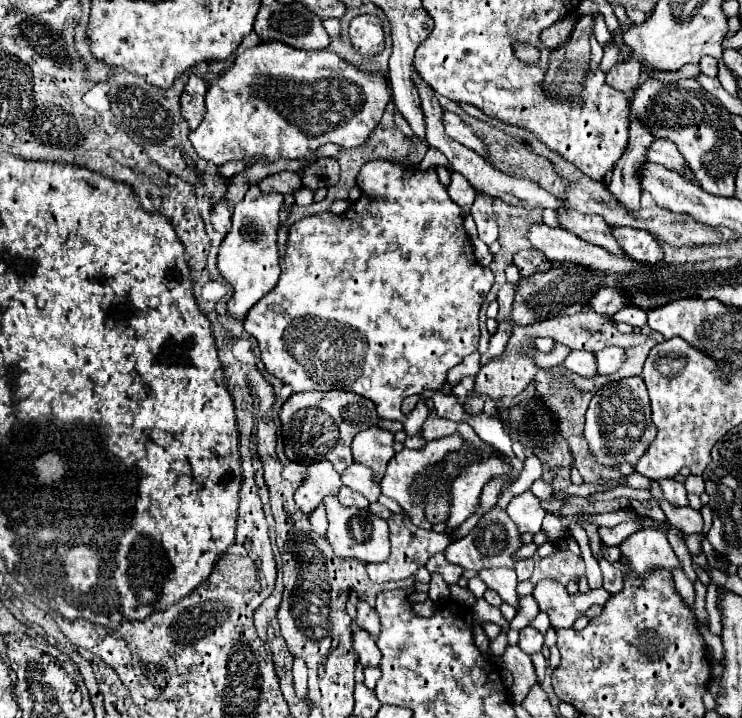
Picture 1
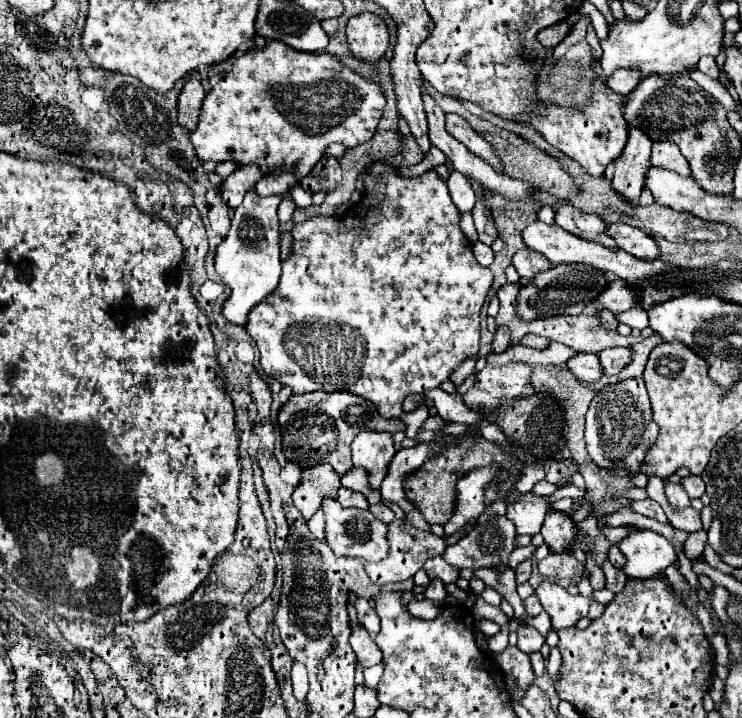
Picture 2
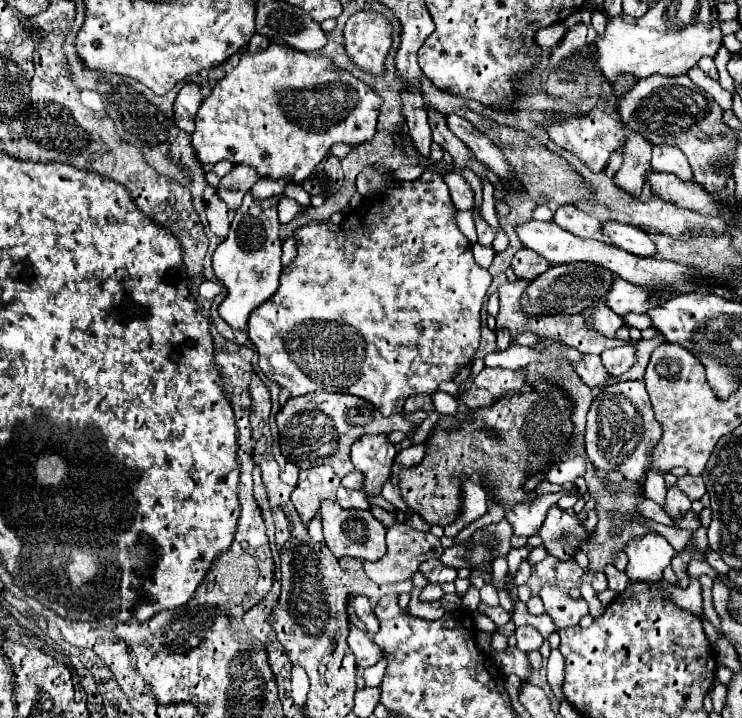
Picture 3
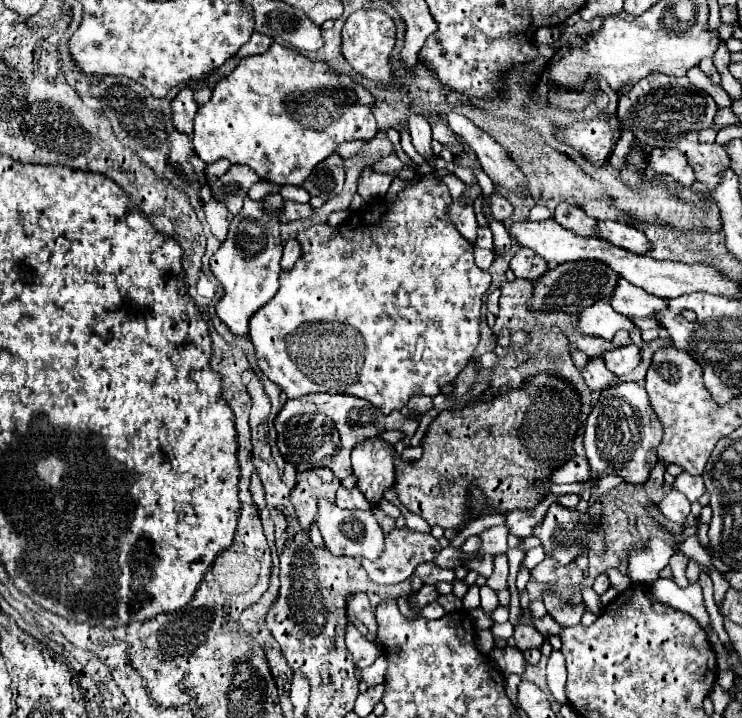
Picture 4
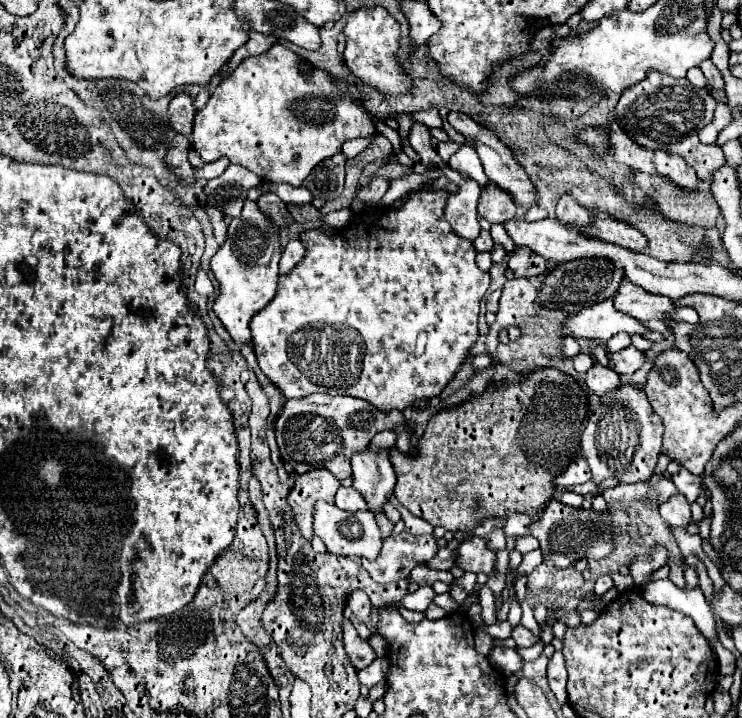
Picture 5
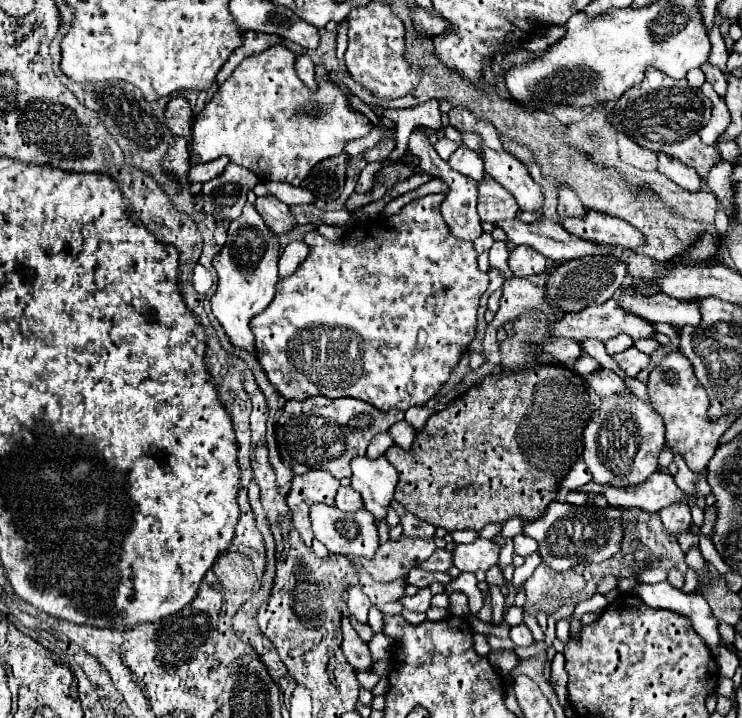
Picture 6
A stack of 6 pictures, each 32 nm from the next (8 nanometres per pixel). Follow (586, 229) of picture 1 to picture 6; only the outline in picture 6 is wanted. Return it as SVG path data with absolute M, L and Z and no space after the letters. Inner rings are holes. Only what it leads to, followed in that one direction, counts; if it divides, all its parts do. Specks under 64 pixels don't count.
M556 184L556 192L558 192L558 214L560 214L560 218L582 216L586 212L584 204L580 204L580 198L576 196L576 192L572 192L572 188L568 188L568 184Z

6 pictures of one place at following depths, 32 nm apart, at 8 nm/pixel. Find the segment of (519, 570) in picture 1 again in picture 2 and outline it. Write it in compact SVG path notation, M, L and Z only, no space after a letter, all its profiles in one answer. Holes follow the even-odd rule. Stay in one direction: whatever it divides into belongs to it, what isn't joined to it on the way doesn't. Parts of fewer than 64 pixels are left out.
M527 559L521 562L515 570L516 583L519 585L524 582L527 582L532 574L532 570L533 570L533 562L531 559Z

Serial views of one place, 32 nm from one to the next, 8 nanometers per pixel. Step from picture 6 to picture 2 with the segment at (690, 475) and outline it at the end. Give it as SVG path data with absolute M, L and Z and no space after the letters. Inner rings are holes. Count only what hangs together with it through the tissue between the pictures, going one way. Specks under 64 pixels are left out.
M690 476L682 478L680 486L686 488L686 492L688 492L690 498L700 498L704 494L704 482L702 482L702 478L690 478Z

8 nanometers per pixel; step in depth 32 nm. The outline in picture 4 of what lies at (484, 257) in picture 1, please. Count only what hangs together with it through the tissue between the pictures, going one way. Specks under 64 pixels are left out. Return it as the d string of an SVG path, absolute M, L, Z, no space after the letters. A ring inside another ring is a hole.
M477 246L474 247L474 258L476 265L483 270L488 270L494 261L493 250L480 249L477 248Z

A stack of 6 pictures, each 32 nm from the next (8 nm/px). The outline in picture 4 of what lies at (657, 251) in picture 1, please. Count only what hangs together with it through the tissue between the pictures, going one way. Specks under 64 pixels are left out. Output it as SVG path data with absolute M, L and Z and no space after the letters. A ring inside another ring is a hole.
M600 220L596 224L596 234L604 240L608 240L614 246L620 246L624 250L630 250L634 254L646 254L650 250L650 242L632 224L618 222L618 220Z

